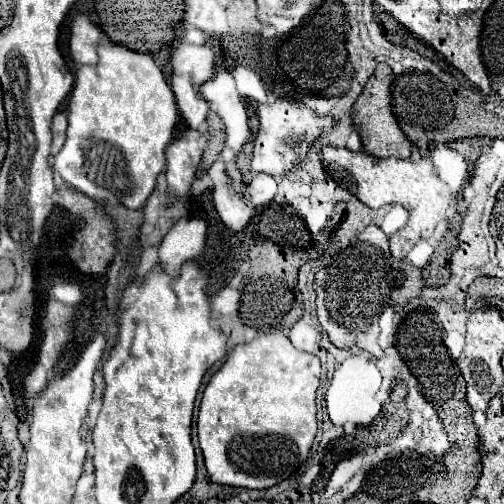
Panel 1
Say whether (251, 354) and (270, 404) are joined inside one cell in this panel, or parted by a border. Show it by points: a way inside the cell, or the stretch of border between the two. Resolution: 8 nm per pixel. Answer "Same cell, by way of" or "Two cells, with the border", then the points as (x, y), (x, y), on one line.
Same cell, by way of (271, 378)

